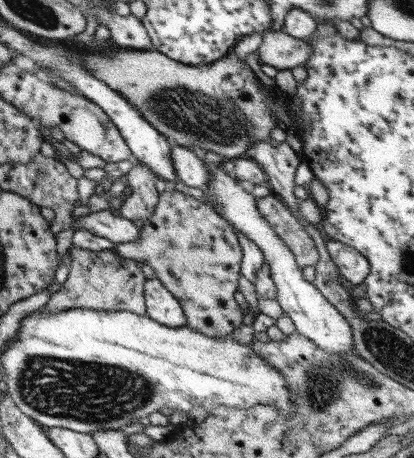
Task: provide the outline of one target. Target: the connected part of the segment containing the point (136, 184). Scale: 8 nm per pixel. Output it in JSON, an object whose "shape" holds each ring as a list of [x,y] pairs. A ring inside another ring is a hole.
{"shape":[[[133,159],[134,167],[132,167],[129,174],[127,174],[126,185],[128,187],[128,195],[127,200],[123,204],[120,210],[120,217],[130,220],[134,222],[136,219],[140,219],[142,222],[149,220],[151,216],[153,216],[153,212],[155,212],[155,206],[157,206],[158,201],[158,192],[155,187],[155,180],[158,179],[151,169],[149,169],[146,165],[140,163],[140,161]]]}

